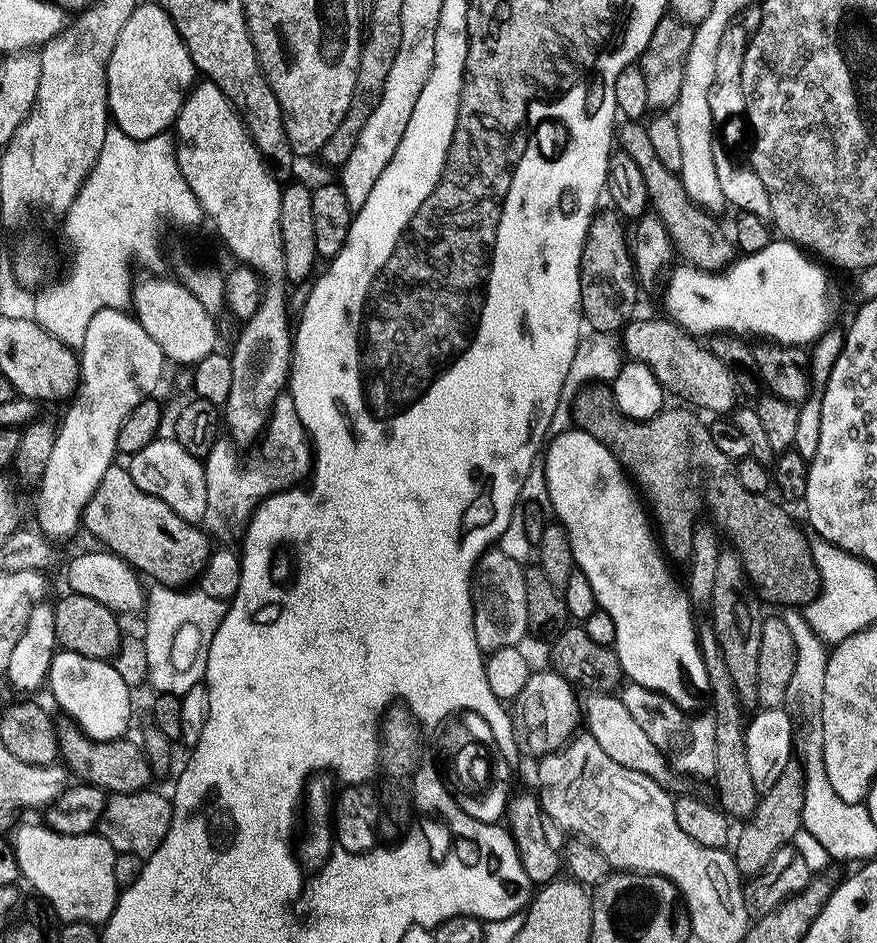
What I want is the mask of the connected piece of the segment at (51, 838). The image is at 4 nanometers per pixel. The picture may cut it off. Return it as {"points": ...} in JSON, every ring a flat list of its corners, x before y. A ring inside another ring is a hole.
{"points":[[21,823,14,832,14,847,20,875,56,911,58,919,67,924,103,926,114,914,122,895,122,883,116,877,118,853,99,834,67,837,39,824]]}

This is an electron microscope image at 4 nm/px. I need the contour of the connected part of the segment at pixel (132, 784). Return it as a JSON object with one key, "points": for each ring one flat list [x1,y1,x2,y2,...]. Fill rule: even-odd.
{"points":[[64,722,59,725,60,755,63,763,68,763,68,768,85,785,92,785,101,793,112,796,125,796,126,794,138,794,147,792,153,787,154,773,151,762,145,749,138,743,131,744,131,739,112,740,108,744,99,744,97,740,91,740,84,732,81,732,75,724]]}

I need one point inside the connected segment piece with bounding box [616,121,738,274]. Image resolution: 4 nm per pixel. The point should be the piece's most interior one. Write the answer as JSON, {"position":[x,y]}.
{"position":[701,243]}

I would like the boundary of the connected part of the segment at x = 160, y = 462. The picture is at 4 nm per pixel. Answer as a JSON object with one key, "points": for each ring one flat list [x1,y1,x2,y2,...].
{"points":[[158,438,134,457,128,464,135,485,143,493,156,497,180,518,191,524,201,525,207,511,205,463,187,453,174,438]]}

